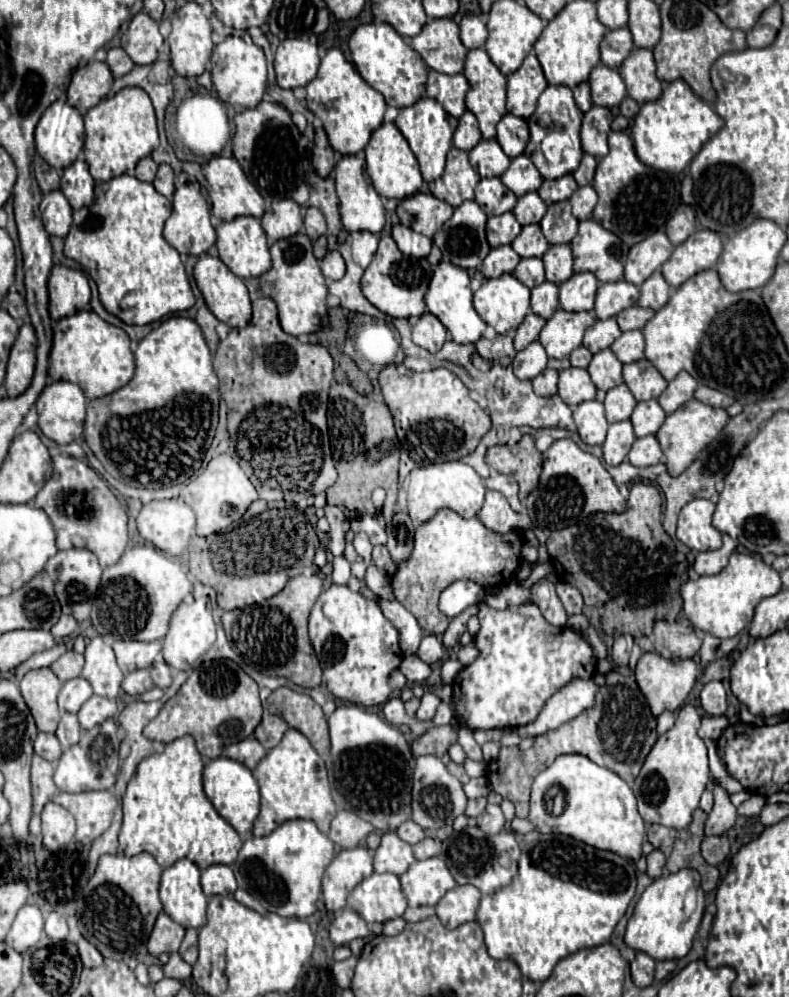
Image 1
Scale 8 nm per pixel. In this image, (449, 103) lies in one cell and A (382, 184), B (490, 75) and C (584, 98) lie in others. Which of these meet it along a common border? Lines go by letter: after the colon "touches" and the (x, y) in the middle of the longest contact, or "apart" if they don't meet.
A: apart
B: touches (468, 89)
C: apart

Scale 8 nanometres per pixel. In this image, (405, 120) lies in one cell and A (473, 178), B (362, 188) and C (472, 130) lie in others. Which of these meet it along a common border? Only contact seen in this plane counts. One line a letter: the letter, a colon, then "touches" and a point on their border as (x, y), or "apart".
A: touches (445, 161)
B: apart
C: touches (454, 131)

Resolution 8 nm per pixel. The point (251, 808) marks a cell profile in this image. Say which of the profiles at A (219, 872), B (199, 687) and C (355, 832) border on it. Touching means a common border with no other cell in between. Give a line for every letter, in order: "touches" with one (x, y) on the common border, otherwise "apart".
A: apart
B: touches (214, 758)
C: apart

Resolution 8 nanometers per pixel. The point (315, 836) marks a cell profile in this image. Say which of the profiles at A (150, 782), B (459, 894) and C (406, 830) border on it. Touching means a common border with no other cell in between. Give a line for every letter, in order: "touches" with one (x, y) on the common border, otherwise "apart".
A: touches (238, 852)
B: apart
C: apart

